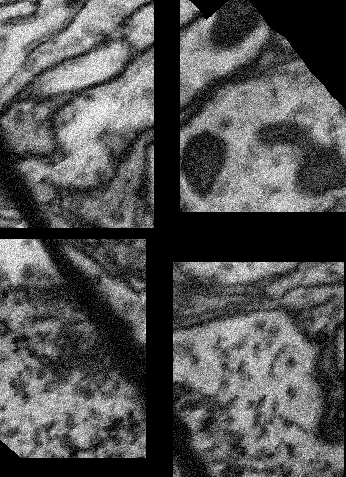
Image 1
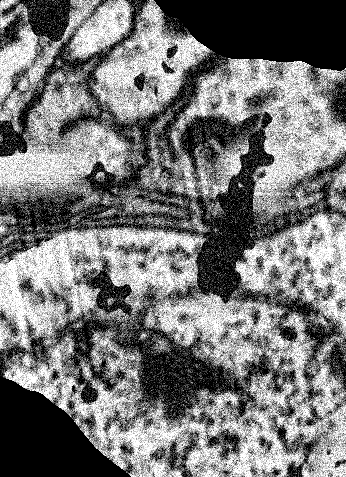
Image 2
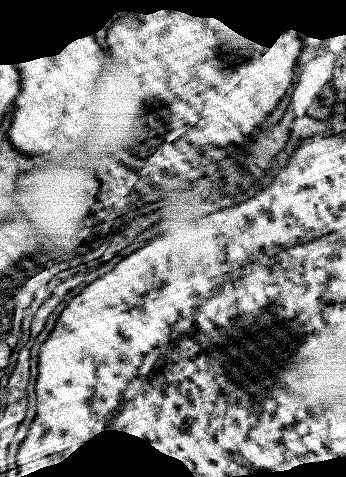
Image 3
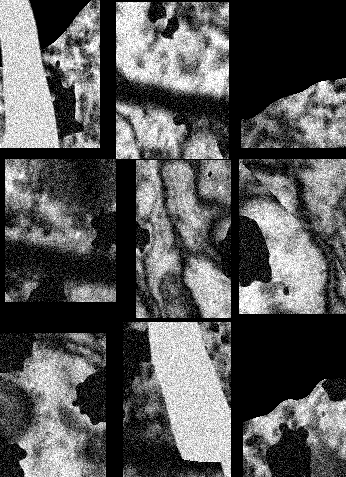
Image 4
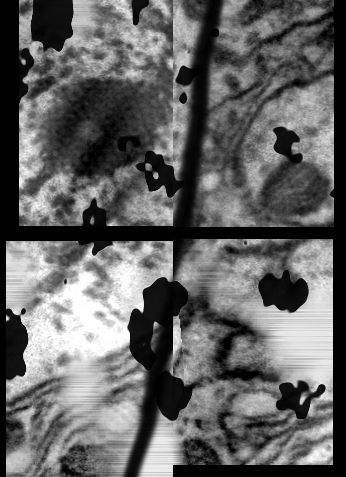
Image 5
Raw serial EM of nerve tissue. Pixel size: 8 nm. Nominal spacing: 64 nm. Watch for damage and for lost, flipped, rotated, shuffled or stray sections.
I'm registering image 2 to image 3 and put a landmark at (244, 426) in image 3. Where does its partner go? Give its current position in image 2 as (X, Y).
(124, 429)

